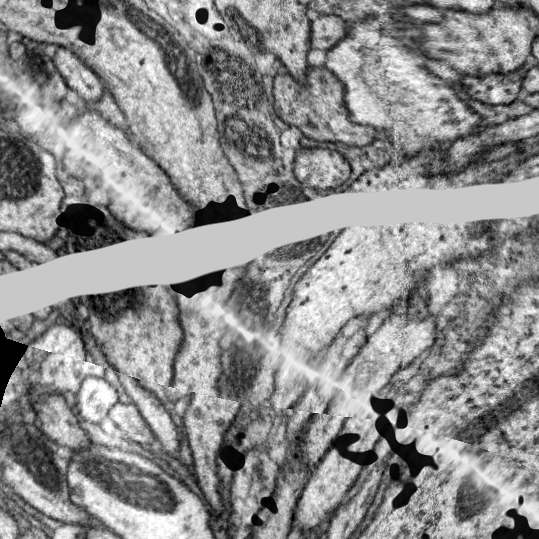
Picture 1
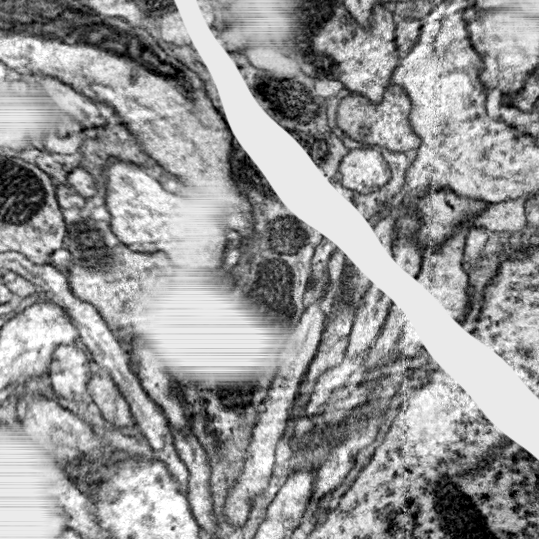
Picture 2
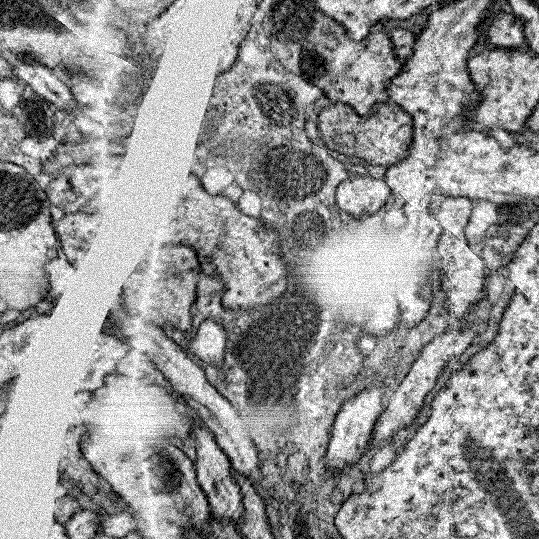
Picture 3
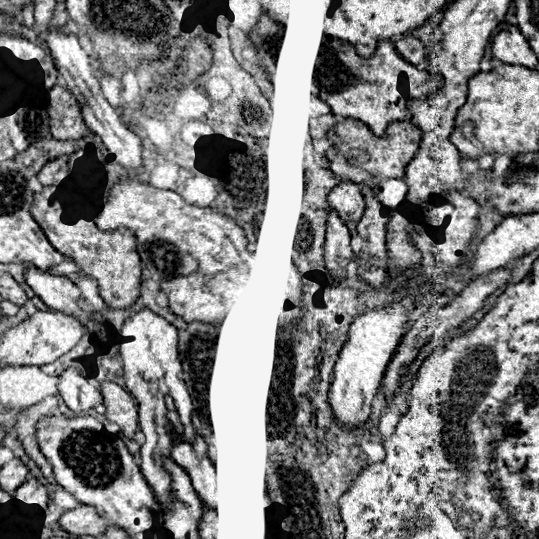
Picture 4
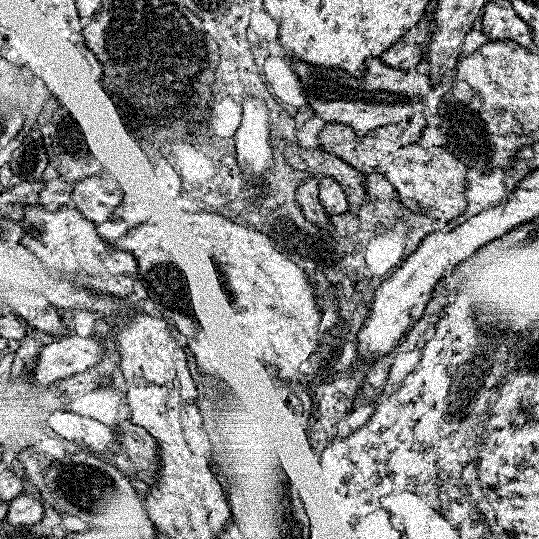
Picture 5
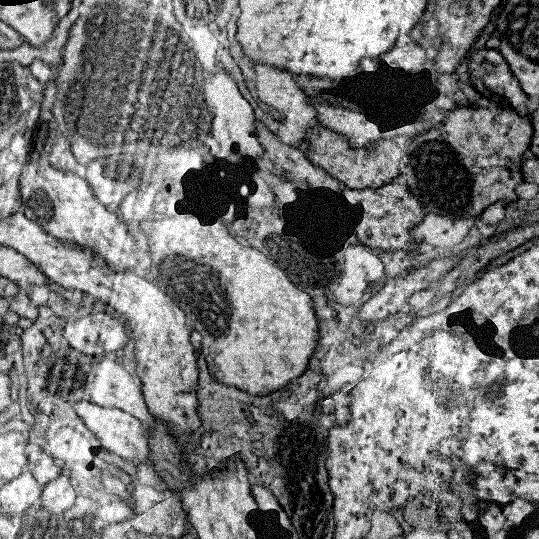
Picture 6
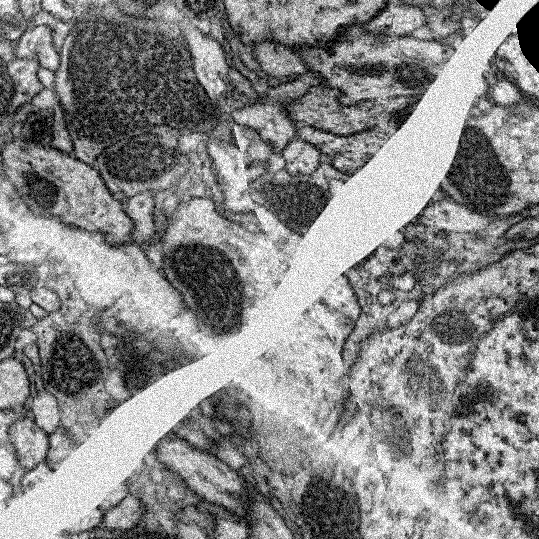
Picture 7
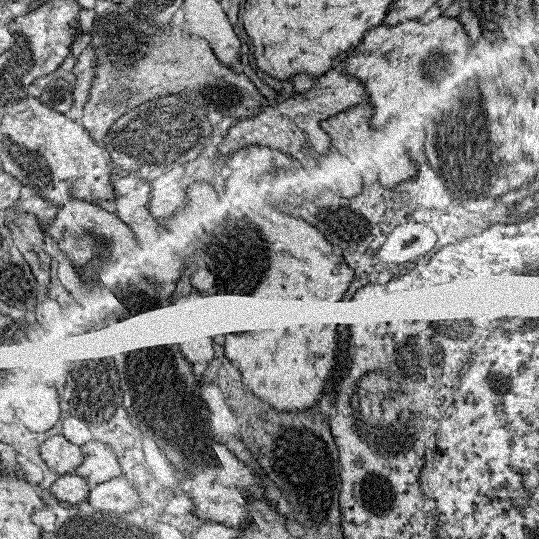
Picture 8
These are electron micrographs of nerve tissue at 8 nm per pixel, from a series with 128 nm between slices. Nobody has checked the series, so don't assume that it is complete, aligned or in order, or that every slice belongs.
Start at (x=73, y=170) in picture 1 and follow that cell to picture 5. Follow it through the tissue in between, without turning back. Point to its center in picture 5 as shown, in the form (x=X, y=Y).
(x=96, y=197)

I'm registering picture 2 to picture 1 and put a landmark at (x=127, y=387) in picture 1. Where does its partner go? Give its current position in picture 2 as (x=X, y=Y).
(x=94, y=348)

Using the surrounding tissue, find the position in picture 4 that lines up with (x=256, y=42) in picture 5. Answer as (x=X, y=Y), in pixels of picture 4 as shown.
(x=234, y=28)

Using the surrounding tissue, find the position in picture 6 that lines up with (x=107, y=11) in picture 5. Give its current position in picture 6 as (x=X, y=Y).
(x=91, y=7)

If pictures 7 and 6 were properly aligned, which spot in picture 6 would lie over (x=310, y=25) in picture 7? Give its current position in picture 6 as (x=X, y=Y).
(x=330, y=64)

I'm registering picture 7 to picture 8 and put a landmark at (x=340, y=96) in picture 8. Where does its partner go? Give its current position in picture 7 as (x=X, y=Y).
(x=318, y=81)

